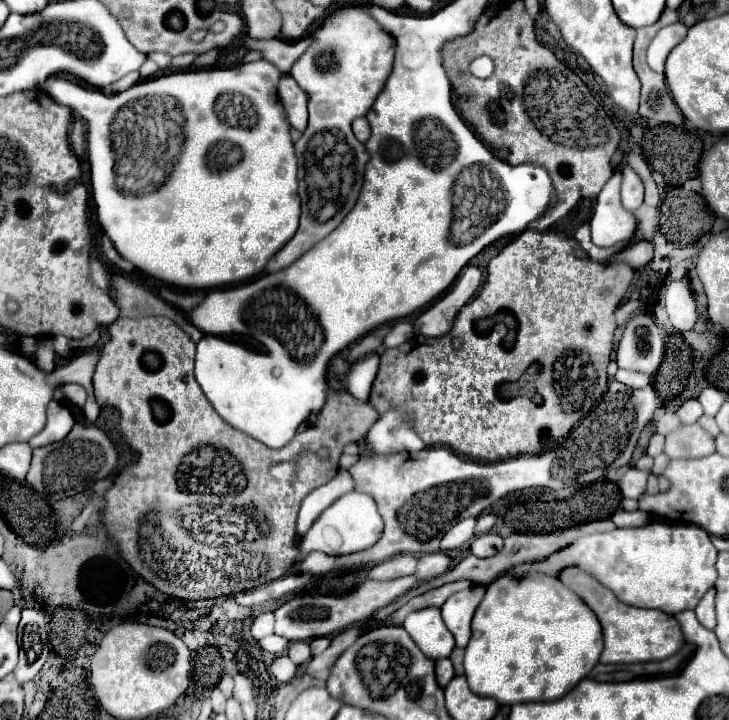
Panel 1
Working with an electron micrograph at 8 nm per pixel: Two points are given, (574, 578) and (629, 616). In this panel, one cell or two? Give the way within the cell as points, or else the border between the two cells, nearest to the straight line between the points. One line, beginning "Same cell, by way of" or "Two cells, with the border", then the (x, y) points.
Same cell, by way of (606, 616), (622, 619)

